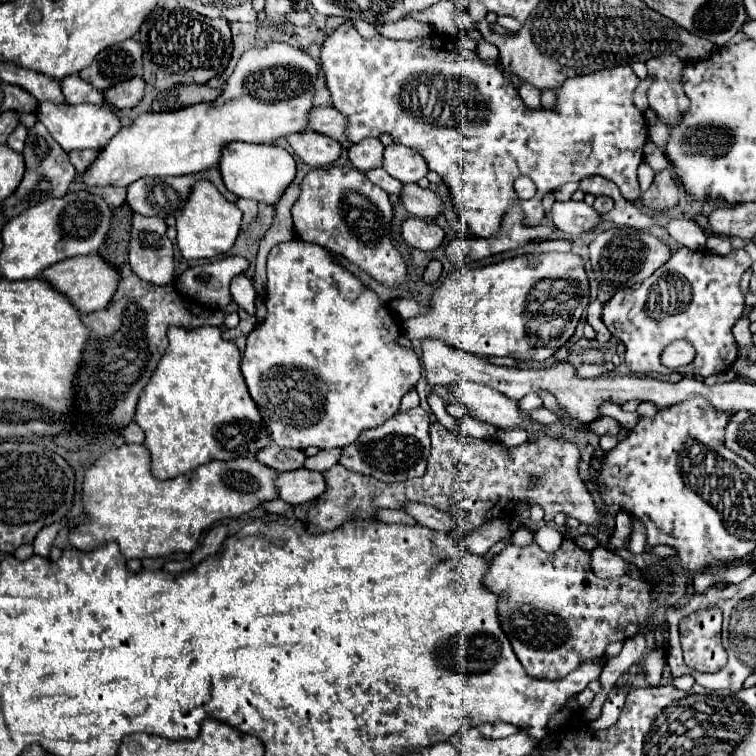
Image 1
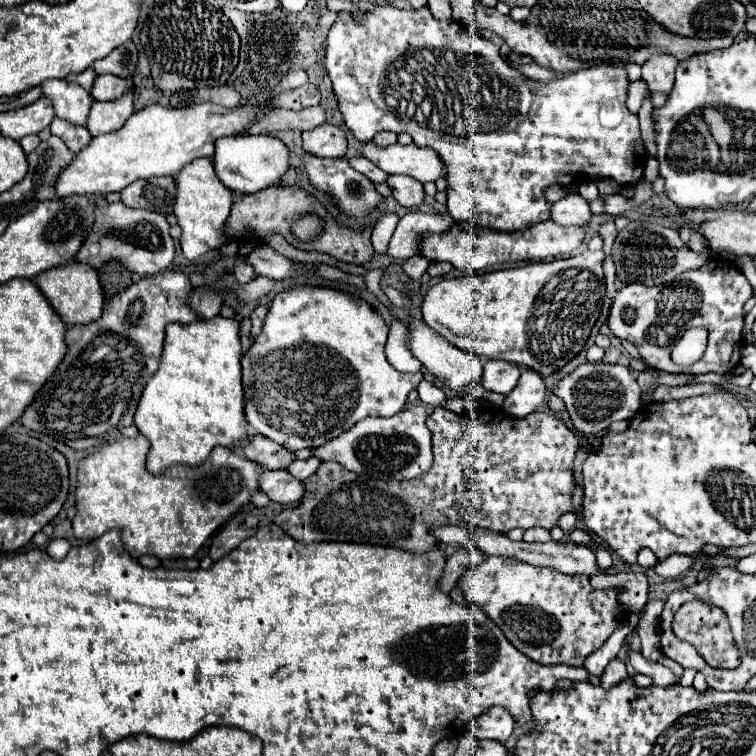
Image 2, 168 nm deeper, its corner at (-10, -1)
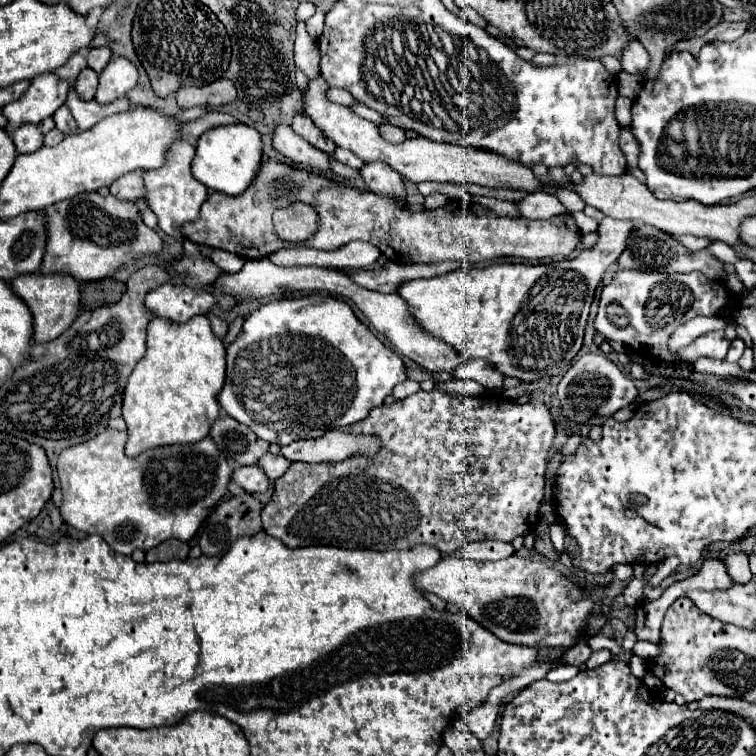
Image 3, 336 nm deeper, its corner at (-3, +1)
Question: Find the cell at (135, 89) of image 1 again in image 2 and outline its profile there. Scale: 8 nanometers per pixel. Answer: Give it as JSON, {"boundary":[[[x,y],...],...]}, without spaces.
{"boundary":[[[99,75],[91,89],[91,97],[97,101],[115,101],[133,89],[133,79],[121,79],[115,75]]]}

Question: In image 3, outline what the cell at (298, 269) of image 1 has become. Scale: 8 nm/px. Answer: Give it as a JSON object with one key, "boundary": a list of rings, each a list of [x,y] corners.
{"boundary":[[[310,297],[270,301],[256,309],[242,325],[242,333],[226,349],[226,381],[216,395],[220,407],[236,421],[248,425],[268,443],[288,445],[298,439],[316,439],[332,429],[362,421],[370,409],[384,403],[394,385],[406,379],[400,355],[386,349],[374,333],[358,321],[348,303],[336,297]]]}

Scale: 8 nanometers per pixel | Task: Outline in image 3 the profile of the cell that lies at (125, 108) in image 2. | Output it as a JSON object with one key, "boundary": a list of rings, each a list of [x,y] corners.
{"boundary":[[[114,55],[100,73],[96,101],[112,103],[114,99],[126,97],[126,91],[130,91],[136,85],[136,81],[138,81],[138,69],[130,63],[130,59]]]}

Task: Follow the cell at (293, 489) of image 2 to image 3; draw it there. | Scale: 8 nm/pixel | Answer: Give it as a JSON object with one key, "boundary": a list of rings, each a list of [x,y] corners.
{"boundary":[[[238,465],[234,471],[232,471],[232,481],[238,483],[246,493],[262,493],[270,487],[268,479],[264,479],[264,473],[256,467],[256,465]]]}

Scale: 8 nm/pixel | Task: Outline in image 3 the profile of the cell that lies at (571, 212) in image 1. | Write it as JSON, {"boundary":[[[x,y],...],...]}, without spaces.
{"boundary":[[[536,191],[536,193],[528,193],[526,197],[522,197],[520,201],[514,201],[520,215],[528,217],[528,219],[550,219],[552,215],[562,215],[566,213],[566,209],[562,207],[562,203],[548,193]]]}

